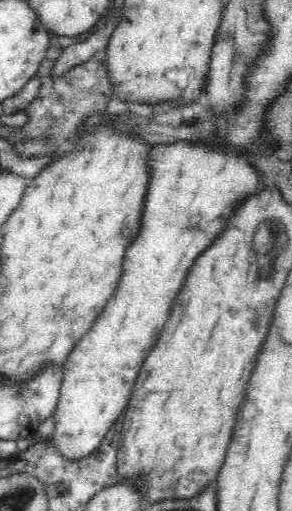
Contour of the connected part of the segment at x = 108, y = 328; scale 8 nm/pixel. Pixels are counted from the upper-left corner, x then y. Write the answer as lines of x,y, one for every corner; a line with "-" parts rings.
179,141
179,143
171,144
157,144
155,148
149,151
149,185
147,185
147,192
145,193
145,203
143,203
143,213
141,215
141,225
137,237
133,239
125,253
123,261
123,273
121,274
121,281
119,287
113,295
113,299
109,299
109,303
105,305
105,309
99,313
97,321
93,323
93,327
89,331
84,332
85,335
77,340
77,344
62,369
62,385
60,388
60,397
55,412
55,429
51,433
51,442
57,446
57,450
65,455
65,458
72,460
87,455
93,448
102,441
105,437
106,431
115,424
117,417
124,413
129,404
132,391
134,389
134,382
140,375
141,367
147,358
148,352
153,350
158,337
163,331
165,323
171,311
171,303
175,299
175,295
179,291
181,285
185,281
185,276
192,266
194,259
198,256
211,242
212,239
224,228
232,209
236,203
245,195
255,190
260,190
266,183
262,181
260,173
257,173
253,167
246,162
246,157
242,153
226,153
226,151
218,151
213,149
210,145
199,145
198,143
188,143
188,141

